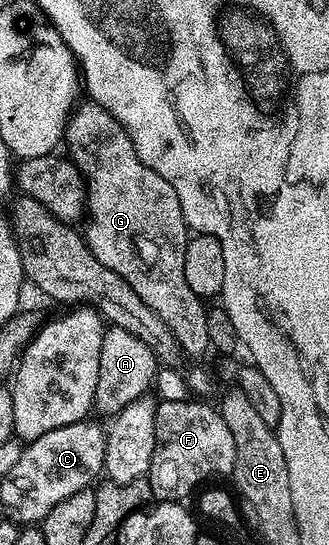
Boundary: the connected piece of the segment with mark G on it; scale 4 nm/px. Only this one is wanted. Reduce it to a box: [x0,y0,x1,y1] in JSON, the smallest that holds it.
[63,101,209,356]

